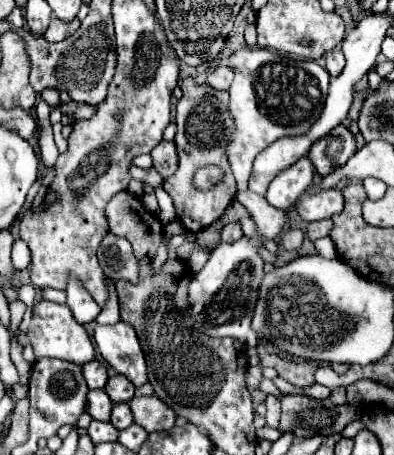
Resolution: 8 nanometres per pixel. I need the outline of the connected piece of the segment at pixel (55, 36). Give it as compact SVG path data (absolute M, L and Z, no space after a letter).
M52 17L52 23L48 25L48 31L44 33L44 37L46 37L48 41L62 41L62 39L66 39L68 35L72 35L78 27L80 27L80 19L78 19L78 17L72 19L72 21L68 21L68 23L60 23L60 19Z

